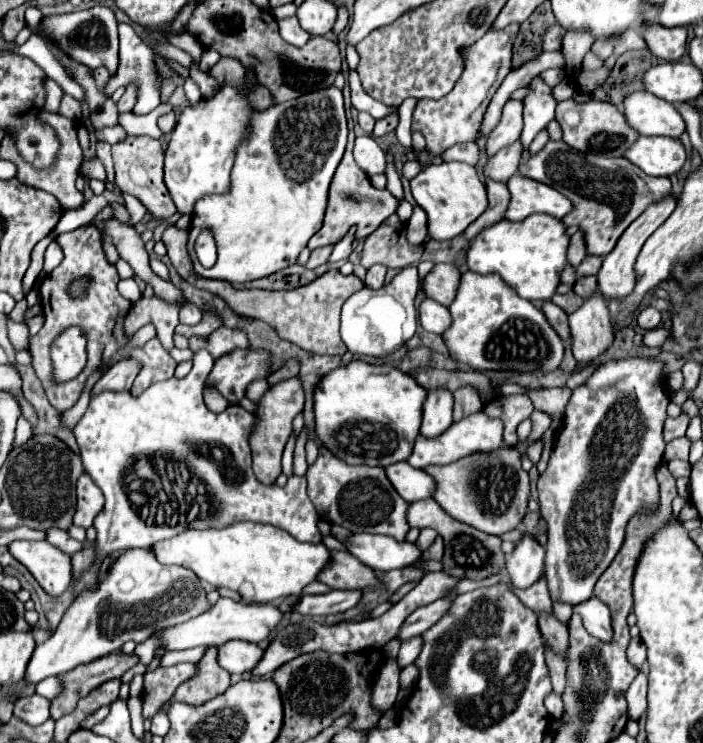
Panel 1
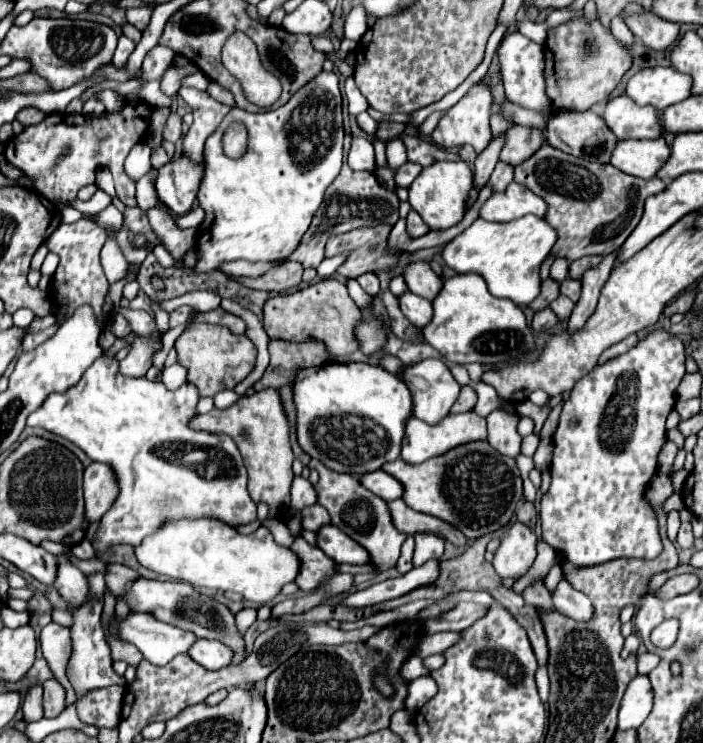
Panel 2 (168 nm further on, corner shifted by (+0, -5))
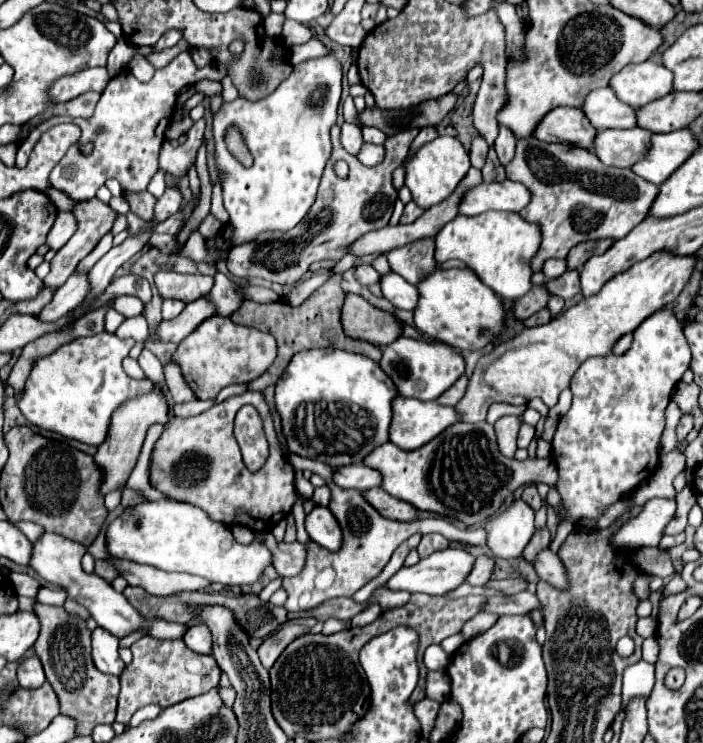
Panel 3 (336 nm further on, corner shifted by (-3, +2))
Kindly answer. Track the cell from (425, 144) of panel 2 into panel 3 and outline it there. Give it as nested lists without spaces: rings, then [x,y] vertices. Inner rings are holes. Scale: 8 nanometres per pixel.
[[[334,125],[331,129],[331,140],[334,142],[334,154],[324,170],[318,198],[310,212],[304,216],[304,220],[290,232],[280,234],[264,234],[264,238],[258,238],[256,242],[250,242],[248,246],[232,246],[228,256],[228,270],[232,276],[238,278],[266,278],[270,282],[292,286],[296,284],[306,272],[312,262],[320,260],[342,260],[348,254],[348,248],[362,238],[364,234],[372,230],[380,230],[388,226],[394,202],[398,198],[398,192],[392,184],[392,172],[404,162],[412,140],[418,136],[420,128],[412,128],[400,134],[394,134],[386,142],[386,158],[378,166],[370,168],[360,164],[358,158],[352,158],[340,143],[341,128]],[[338,160],[346,160],[350,164],[348,178],[338,178],[334,172],[334,164]]]

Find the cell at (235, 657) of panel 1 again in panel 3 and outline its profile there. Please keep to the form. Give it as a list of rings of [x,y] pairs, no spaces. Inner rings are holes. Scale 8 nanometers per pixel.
[[[190,624],[188,632],[182,638],[186,646],[198,654],[212,654],[212,634],[206,626],[196,626]]]

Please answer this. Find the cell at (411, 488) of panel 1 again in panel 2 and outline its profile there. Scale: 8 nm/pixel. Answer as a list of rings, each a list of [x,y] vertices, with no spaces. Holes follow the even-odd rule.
[[[373,471],[373,473],[365,473],[365,477],[359,477],[361,485],[365,485],[371,493],[377,493],[377,497],[391,501],[391,499],[401,499],[403,491],[401,491],[401,483],[393,477],[389,477],[383,471]]]

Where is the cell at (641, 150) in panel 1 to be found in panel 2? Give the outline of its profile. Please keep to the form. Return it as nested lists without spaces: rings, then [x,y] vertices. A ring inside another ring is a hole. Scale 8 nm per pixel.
[[[663,137],[657,139],[625,139],[617,141],[611,153],[611,165],[627,175],[651,179],[657,169],[669,159],[669,145]]]

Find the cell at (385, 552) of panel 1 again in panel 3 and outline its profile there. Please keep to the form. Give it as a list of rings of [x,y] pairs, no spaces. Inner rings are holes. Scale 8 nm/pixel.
[[[314,506],[314,510],[306,516],[306,532],[318,546],[330,552],[342,548],[342,530],[326,506]]]

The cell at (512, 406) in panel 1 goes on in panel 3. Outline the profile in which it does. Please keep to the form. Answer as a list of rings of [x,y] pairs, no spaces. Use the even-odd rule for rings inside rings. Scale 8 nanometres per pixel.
[[[502,416],[494,424],[500,452],[504,456],[508,456],[508,458],[512,458],[514,452],[516,452],[516,436],[518,436],[520,426],[522,426],[522,418],[520,416]]]

